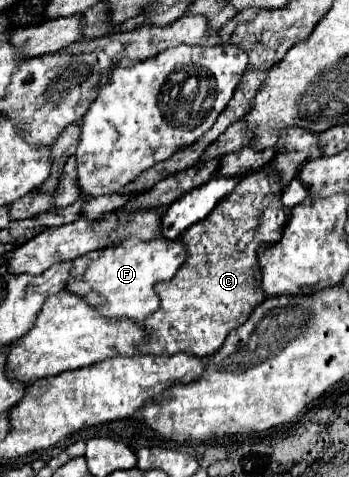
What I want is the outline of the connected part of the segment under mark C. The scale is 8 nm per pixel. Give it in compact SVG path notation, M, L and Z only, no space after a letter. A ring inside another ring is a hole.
M283 128L279 132L277 156L267 164L269 172L257 170L247 174L205 220L183 232L181 242L187 246L189 258L171 280L155 284L161 306L143 320L145 328L151 332L151 340L139 348L141 354L173 356L177 352L187 352L211 356L223 346L225 336L249 318L253 308L265 300L257 250L259 246L279 242L289 222L291 212L281 202L283 188L299 176L303 162L319 156L323 156L319 134L307 132L305 128ZM263 182L267 182L269 194L263 194Z

